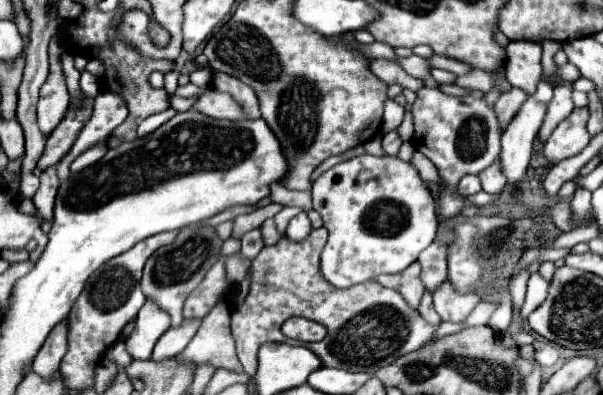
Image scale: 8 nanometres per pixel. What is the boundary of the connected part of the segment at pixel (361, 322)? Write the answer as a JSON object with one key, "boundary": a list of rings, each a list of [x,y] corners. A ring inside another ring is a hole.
{"boundary":[[[314,229],[302,243],[282,237],[276,245],[264,247],[252,261],[250,291],[236,307],[232,317],[232,335],[238,349],[238,359],[244,371],[254,377],[254,359],[262,343],[280,341],[292,343],[280,331],[288,316],[306,317],[318,321],[328,329],[326,339],[320,343],[304,343],[316,353],[326,367],[346,371],[376,373],[382,365],[390,365],[398,357],[420,349],[432,339],[438,327],[426,325],[416,309],[412,309],[398,291],[382,287],[378,281],[366,281],[348,289],[330,285],[320,271],[320,253],[326,245],[328,231]],[[354,321],[354,327],[348,327]]]}

